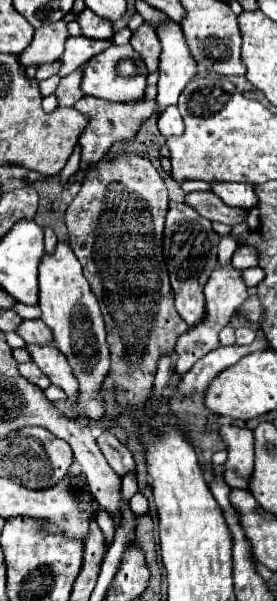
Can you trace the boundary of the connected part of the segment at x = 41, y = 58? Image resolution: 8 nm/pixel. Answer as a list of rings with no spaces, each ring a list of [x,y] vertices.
[[[56,21],[52,25],[42,25],[36,29],[32,43],[18,55],[22,67],[52,63],[62,57],[64,41],[68,39],[68,29],[64,21]]]

